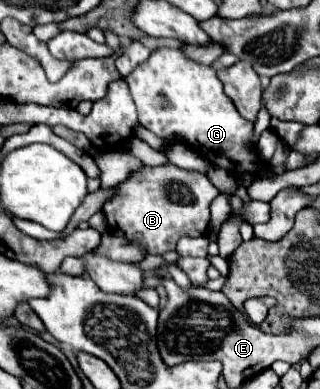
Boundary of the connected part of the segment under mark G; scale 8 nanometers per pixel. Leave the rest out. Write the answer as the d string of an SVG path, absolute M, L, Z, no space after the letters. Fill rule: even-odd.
M155 49L125 81L135 101L139 123L157 137L179 135L185 143L205 153L213 165L237 177L255 175L265 167L251 147L253 123L237 113L233 101L223 93L223 83L217 79L213 67L195 63L179 49Z

